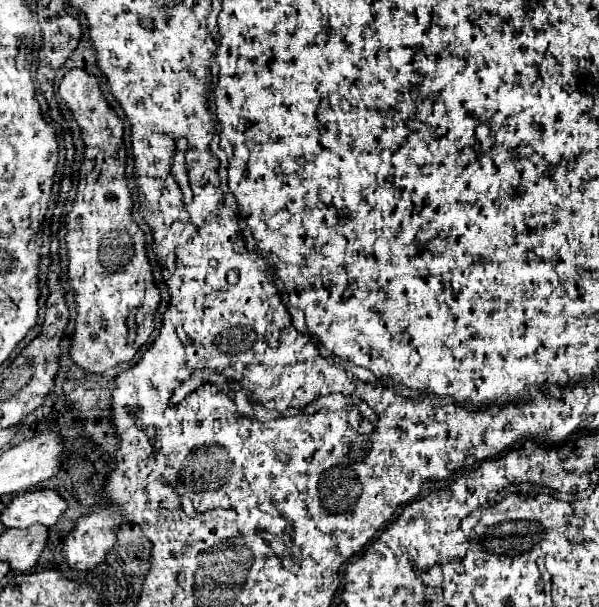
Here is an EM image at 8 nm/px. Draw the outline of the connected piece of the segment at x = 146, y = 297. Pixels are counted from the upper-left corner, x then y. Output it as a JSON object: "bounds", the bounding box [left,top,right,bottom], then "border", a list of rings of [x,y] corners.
{"bounds":[60,70,160,374],"border":[[[70,70],[62,84],[60,96],[72,110],[76,122],[82,128],[82,140],[86,144],[86,160],[82,164],[80,188],[76,194],[76,204],[66,218],[66,242],[70,258],[70,288],[74,290],[74,300],[78,308],[76,332],[72,338],[72,360],[88,372],[102,374],[120,362],[128,362],[134,354],[148,342],[154,332],[154,314],[160,306],[160,290],[152,276],[152,264],[146,254],[144,230],[132,218],[132,190],[126,186],[126,146],[124,146],[124,120],[110,108],[100,90],[100,80],[88,70]]]}

